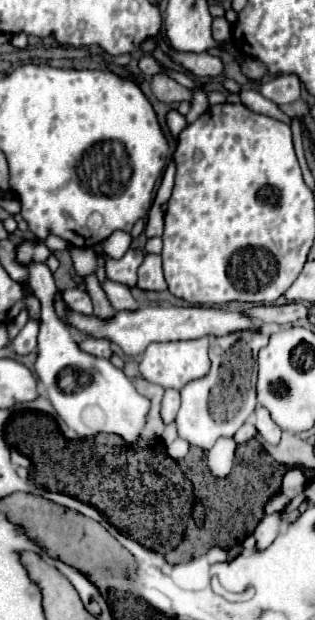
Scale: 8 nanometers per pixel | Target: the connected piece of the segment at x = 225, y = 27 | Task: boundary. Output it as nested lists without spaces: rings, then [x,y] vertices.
[[[215,18],[213,20],[213,38],[217,42],[225,42],[231,38],[231,24],[225,20],[225,18]]]

